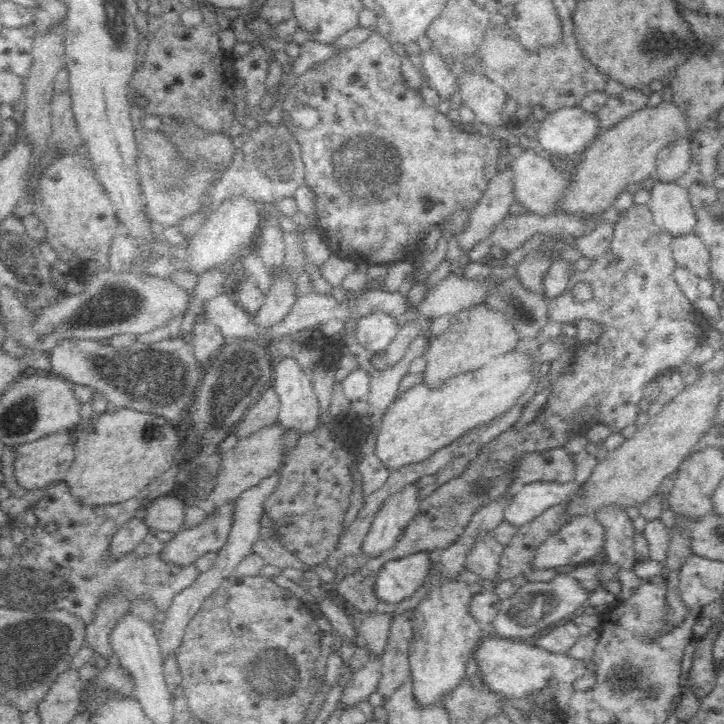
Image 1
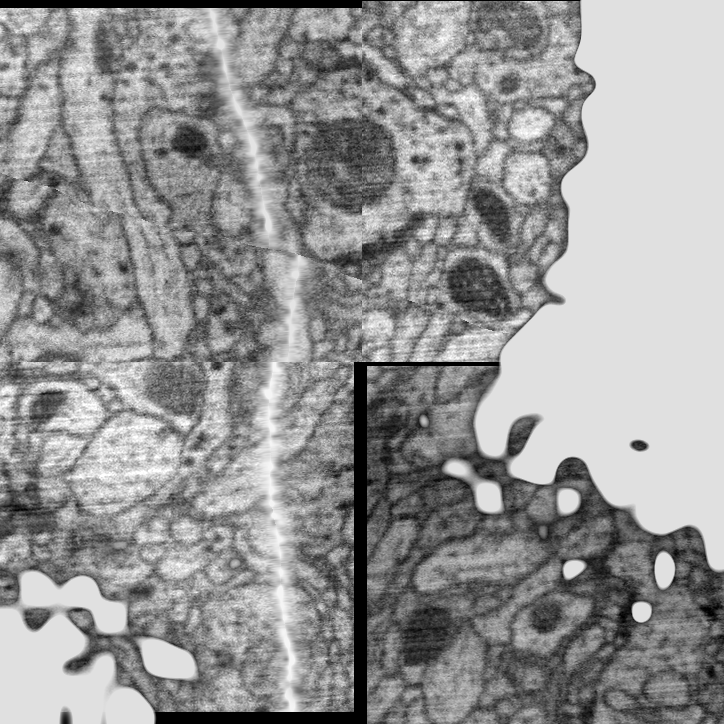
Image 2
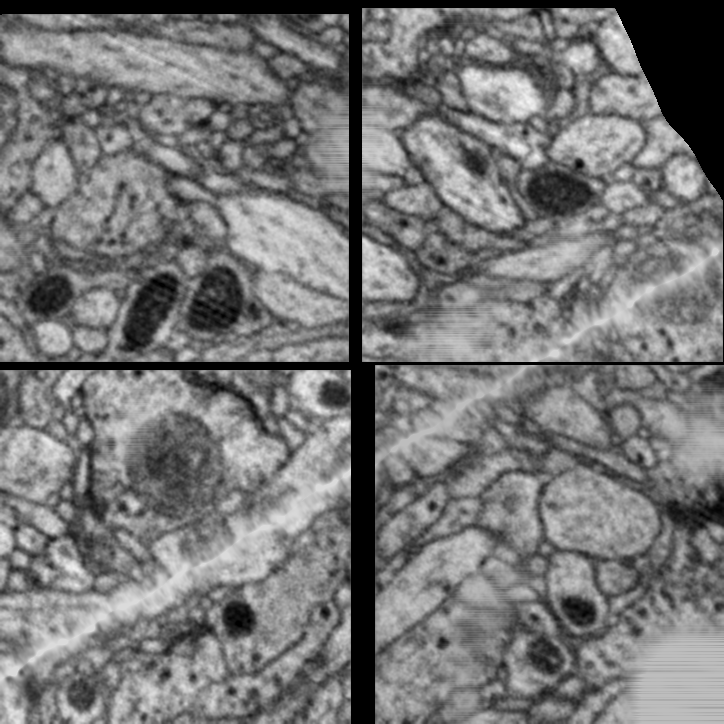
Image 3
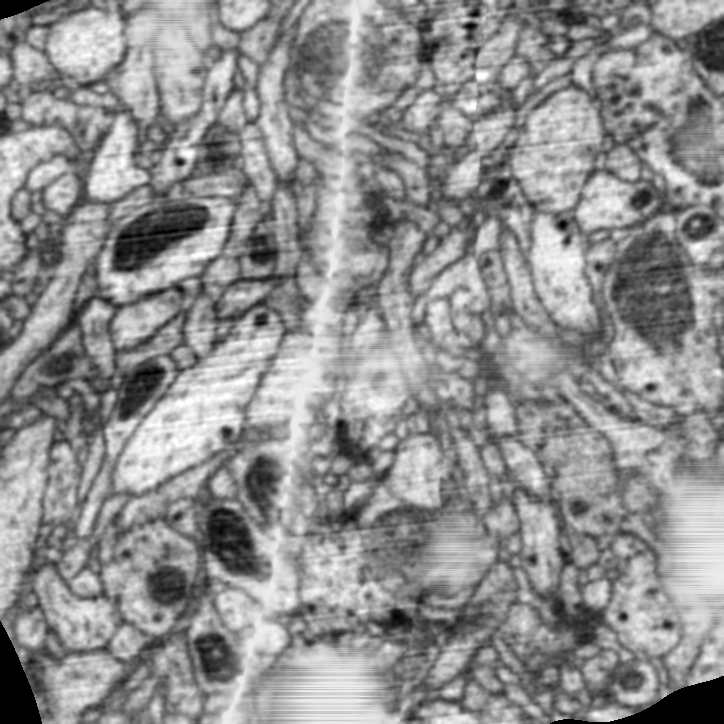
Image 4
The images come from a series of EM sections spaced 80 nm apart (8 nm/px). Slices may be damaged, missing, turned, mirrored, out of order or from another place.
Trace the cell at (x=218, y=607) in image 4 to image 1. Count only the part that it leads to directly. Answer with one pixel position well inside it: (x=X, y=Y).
(x=539, y=187)

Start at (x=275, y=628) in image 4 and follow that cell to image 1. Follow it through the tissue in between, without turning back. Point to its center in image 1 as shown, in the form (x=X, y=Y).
(x=569, y=130)

